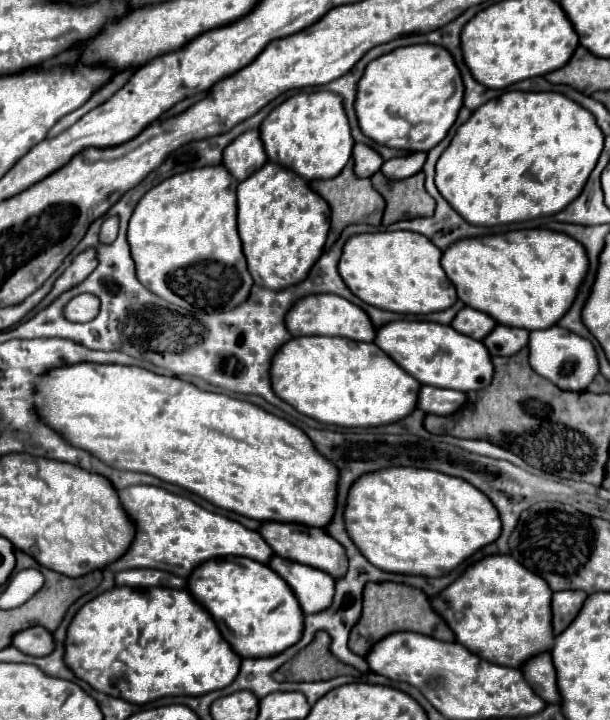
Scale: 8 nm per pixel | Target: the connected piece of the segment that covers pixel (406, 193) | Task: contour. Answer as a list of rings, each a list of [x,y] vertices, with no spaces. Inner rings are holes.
[[[376,173],[372,177],[372,185],[386,201],[382,225],[390,225],[400,219],[428,217],[434,213],[434,199],[424,189],[424,173],[416,173],[402,181],[386,181],[382,173]]]

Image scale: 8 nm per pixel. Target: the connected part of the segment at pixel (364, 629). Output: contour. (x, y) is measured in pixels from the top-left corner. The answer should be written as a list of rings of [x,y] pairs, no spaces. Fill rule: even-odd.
[[[392,581],[366,583],[364,591],[362,591],[362,615],[356,621],[356,625],[352,627],[350,639],[348,639],[350,651],[364,657],[376,641],[380,641],[382,637],[386,637],[388,633],[394,633],[394,631],[414,631],[414,633],[430,635],[440,641],[454,641],[454,633],[430,609],[428,597],[424,595],[422,589],[410,587],[406,583],[392,583]],[[368,623],[370,623],[370,631],[368,631]]]

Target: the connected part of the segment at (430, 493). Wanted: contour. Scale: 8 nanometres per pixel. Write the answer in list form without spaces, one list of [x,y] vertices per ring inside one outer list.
[[[414,467],[382,469],[380,473],[364,473],[358,477],[348,491],[344,523],[352,543],[378,569],[428,577],[438,577],[458,567],[474,551],[492,543],[500,535],[502,527],[498,511],[486,495],[474,489],[474,485],[460,477]]]

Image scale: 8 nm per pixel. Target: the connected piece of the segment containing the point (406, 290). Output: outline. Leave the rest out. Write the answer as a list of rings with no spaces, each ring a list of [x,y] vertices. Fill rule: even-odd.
[[[384,231],[354,235],[344,245],[338,263],[338,273],[346,287],[366,301],[384,311],[402,315],[426,315],[452,307],[458,299],[454,285],[450,285],[440,265],[442,251],[412,231]]]

